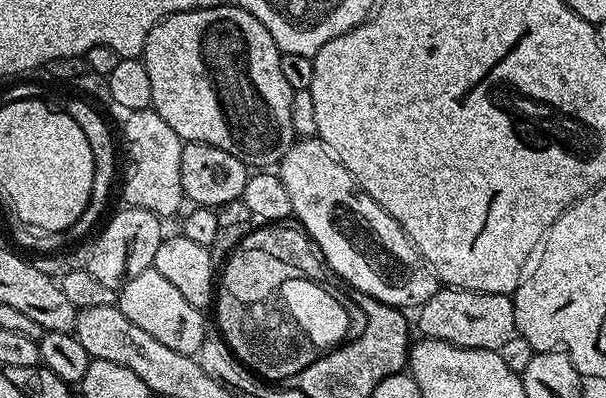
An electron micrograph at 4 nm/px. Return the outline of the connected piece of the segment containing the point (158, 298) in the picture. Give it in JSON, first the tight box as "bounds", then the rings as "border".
{"bounds":[115,268,207,357],"border":[[[147,268],[122,284],[115,307],[126,316],[127,322],[135,322],[135,326],[151,334],[151,338],[163,342],[163,346],[171,350],[179,350],[179,354],[196,357],[199,346],[203,346],[203,338],[207,335],[206,313],[191,306],[191,302],[187,302],[183,293],[169,279],[163,278],[159,270]]]}

